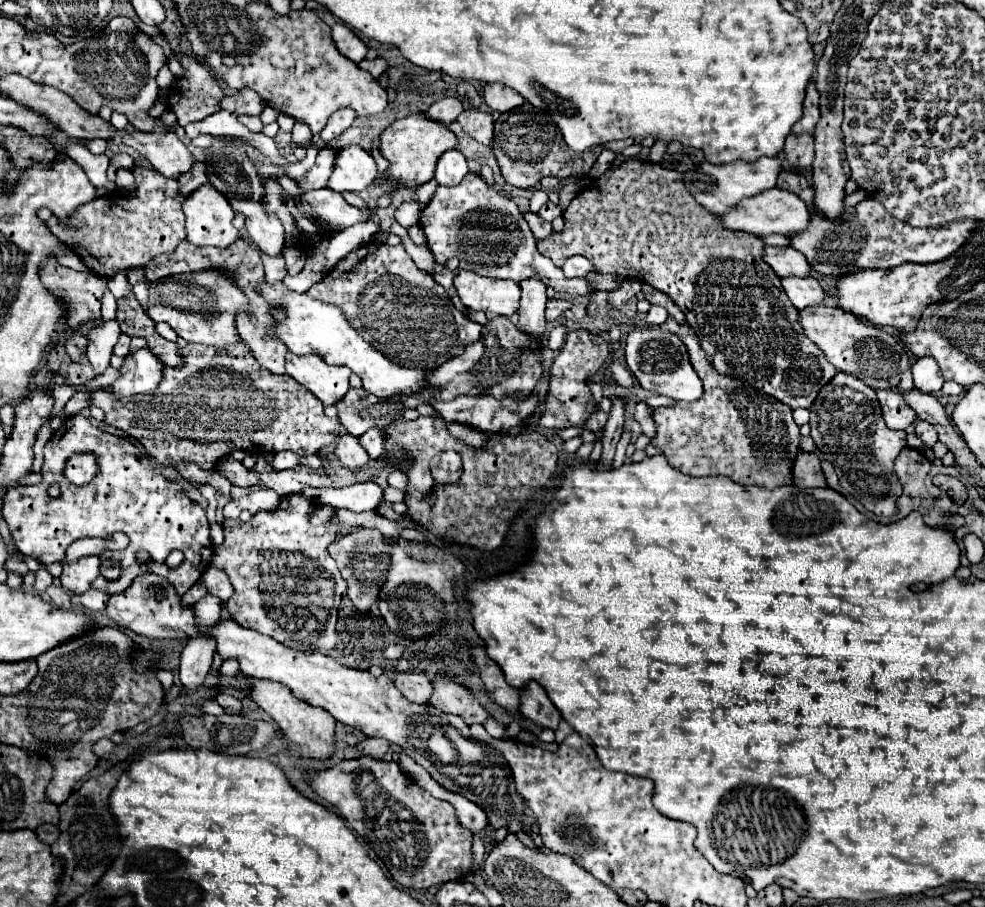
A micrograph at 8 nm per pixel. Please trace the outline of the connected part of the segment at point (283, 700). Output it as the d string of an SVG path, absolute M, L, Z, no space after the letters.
M248 677L248 679L252 683L252 689L250 689L252 699L274 719L274 723L282 731L282 735L288 741L290 751L294 755L324 759L334 753L334 737L332 735L334 735L336 719L328 711L318 709L318 707L306 703L304 699L298 699L286 685L282 685L278 681L256 679L256 677Z

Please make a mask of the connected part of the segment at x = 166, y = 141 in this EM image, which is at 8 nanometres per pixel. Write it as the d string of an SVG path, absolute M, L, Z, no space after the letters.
M152 131L152 133L132 133L122 137L124 145L136 149L146 157L152 167L168 179L178 179L188 173L196 161L188 147L176 137L174 131Z

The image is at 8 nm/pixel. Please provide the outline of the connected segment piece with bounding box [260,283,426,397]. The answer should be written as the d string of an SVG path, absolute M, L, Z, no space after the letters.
M284 283L260 285L260 293L266 297L270 307L284 307L286 309L286 319L282 323L276 323L274 335L280 337L286 347L298 355L306 353L316 353L320 355L326 363L330 365L346 365L352 373L360 375L364 389L378 395L378 397L392 397L392 395L408 395L416 393L418 389L424 387L424 369L414 369L414 367L400 367L394 361L386 359L378 351L374 351L362 337L360 333L348 323L348 319L342 315L338 307L326 305L322 301L314 301L306 295L288 291Z

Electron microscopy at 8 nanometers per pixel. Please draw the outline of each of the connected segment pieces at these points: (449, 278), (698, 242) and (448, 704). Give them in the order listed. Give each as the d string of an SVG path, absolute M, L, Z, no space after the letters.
M445 268L442 270L442 272L439 273L433 272L431 276L437 283L439 283L445 288L445 290L449 294L449 297L451 298L451 301L456 303L455 307L457 308L457 306L459 306L458 302L459 297L457 296L456 290L453 285L453 278L455 276L455 272L454 271L451 272L450 270Z
M628 159L618 167L610 167L580 191L564 211L564 231L552 233L538 243L538 251L558 267L562 267L570 255L584 255L600 273L638 279L666 293L686 315L700 347L720 375L734 377L760 389L792 409L808 409L818 391L836 375L836 367L818 345L804 335L798 321L798 309L782 291L782 279L762 259L764 247L766 243L762 237L722 227L718 215L708 213L688 193L682 173L638 159Z
M436 675L432 679L432 695L430 695L430 705L444 711L444 713L454 713L460 715L466 723L484 723L490 719L490 713L478 703L474 693L454 681L452 677L440 677Z

